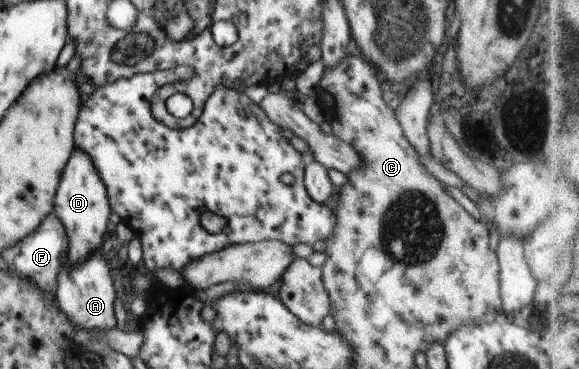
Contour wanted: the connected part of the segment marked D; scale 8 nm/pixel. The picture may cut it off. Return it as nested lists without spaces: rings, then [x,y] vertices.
[[[75,148],[75,151],[70,155],[62,171],[53,203],[53,213],[64,225],[68,235],[69,243],[65,256],[67,262],[75,267],[86,261],[94,253],[94,250],[100,252],[102,238],[108,230],[106,226],[108,226],[108,217],[112,210],[107,188],[91,158],[84,151]]]

